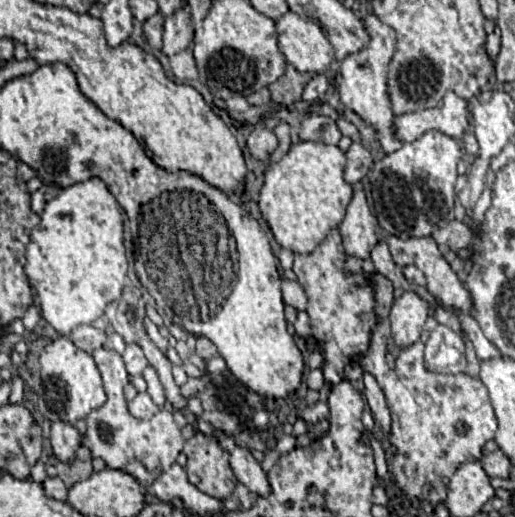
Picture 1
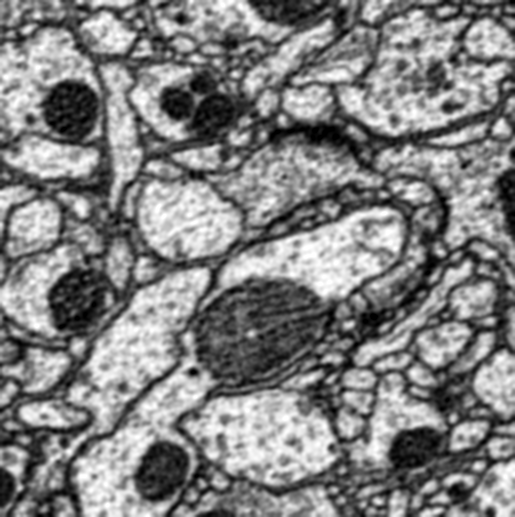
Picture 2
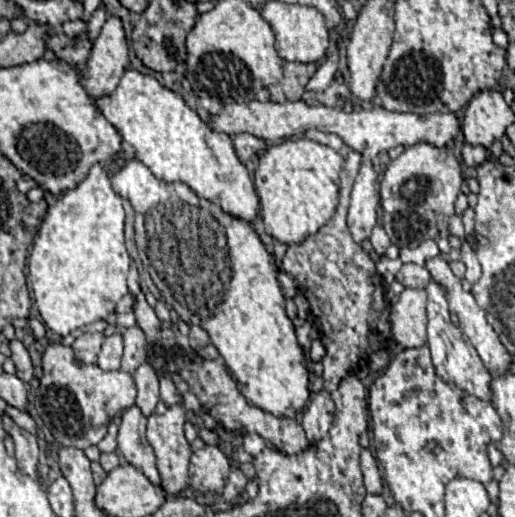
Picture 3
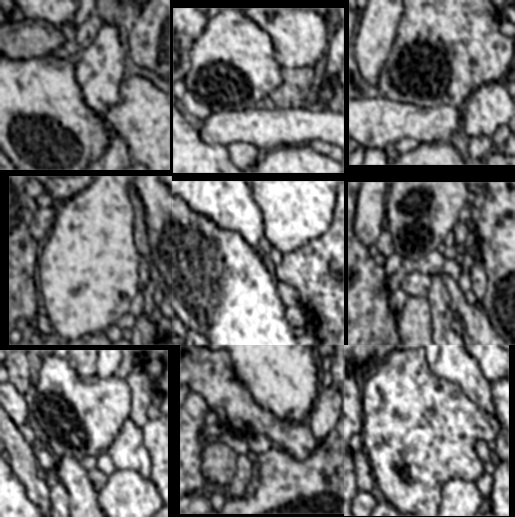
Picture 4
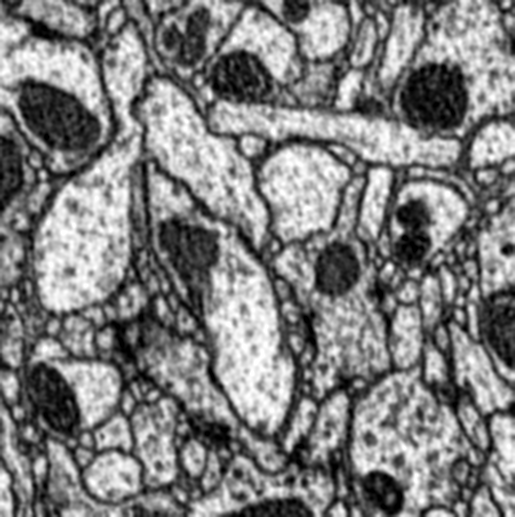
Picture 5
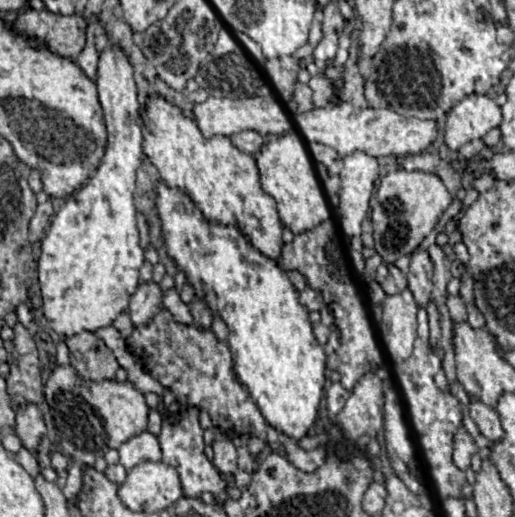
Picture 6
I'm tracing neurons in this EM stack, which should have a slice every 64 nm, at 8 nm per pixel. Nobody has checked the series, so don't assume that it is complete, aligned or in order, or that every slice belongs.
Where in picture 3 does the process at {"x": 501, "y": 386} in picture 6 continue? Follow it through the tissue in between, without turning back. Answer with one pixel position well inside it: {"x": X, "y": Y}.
{"x": 473, "y": 324}

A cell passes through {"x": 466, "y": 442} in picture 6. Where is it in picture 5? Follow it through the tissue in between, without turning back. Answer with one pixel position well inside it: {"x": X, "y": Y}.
{"x": 463, "y": 469}

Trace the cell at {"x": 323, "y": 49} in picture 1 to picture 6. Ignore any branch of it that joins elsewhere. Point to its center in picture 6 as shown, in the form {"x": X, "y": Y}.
{"x": 279, "y": 19}

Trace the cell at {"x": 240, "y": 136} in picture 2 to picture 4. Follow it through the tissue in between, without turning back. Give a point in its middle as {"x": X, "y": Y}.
{"x": 385, "y": 244}

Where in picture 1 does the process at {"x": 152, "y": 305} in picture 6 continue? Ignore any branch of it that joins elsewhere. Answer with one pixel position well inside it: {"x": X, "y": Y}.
{"x": 133, "y": 356}

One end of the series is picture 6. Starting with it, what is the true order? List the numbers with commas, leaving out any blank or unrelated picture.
6, 5, 4, 3, 2, 1

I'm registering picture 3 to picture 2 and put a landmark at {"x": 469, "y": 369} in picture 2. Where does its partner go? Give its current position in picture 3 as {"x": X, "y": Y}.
{"x": 137, "y": 464}

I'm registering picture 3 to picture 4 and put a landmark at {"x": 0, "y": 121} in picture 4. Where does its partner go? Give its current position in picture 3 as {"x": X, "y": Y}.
{"x": 1, "y": 124}

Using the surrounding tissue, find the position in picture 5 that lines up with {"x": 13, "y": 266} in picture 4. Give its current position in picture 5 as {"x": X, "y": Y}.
{"x": 5, "y": 234}

